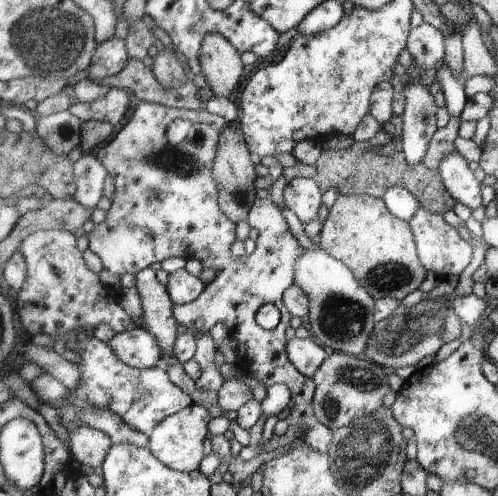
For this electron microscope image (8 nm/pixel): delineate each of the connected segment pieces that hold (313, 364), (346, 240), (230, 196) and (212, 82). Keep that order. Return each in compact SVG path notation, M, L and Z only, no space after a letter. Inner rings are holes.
M295 336L286 343L286 352L296 370L309 379L327 359L325 348L313 342L311 337L301 339Z
M340 195L330 208L316 239L320 248L353 269L354 276L374 300L390 297L400 302L426 278L416 235L408 221L396 218L381 198Z
M228 123L221 132L220 146L217 148L217 156L213 162L213 177L220 189L220 207L222 212L234 223L247 221L248 211L254 200L256 191L254 180L257 177L255 164L250 160L250 151L245 143L241 130L233 130L234 123Z
M210 33L201 44L199 61L200 74L213 96L228 99L244 72L240 54L234 44L222 35Z

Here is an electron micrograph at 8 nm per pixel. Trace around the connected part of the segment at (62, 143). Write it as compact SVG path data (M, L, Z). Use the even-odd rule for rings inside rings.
M66 110L39 117L36 133L54 153L67 156L81 143L81 124L79 118Z

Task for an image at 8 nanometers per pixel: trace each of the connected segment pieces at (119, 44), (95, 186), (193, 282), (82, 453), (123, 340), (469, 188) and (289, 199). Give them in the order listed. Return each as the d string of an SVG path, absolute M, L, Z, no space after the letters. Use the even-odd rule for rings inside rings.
M113 38L99 44L89 64L88 78L102 82L106 77L118 74L129 59L125 41Z
M83 153L73 164L77 192L72 199L86 208L97 208L96 204L103 197L102 187L107 170L93 153Z
M184 268L170 273L165 287L174 305L185 305L195 301L206 285L199 277L193 276Z
M88 425L78 427L69 434L68 448L73 459L81 466L98 468L112 448L111 438L101 430Z
M144 327L116 333L107 343L122 361L139 369L156 367L155 364L161 355L156 337Z
M460 153L444 156L438 170L456 203L468 206L470 210L482 206L481 182L475 177L473 170L468 168L468 161Z
M296 177L290 180L284 189L283 203L298 216L305 226L318 218L322 194L322 190L314 179Z

